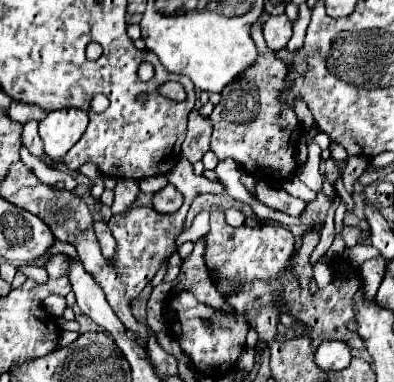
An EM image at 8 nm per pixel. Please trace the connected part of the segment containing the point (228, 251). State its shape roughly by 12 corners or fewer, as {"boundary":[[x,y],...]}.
{"boundary":[[210,212],[204,260],[222,296],[292,266],[280,224],[232,228]]}

